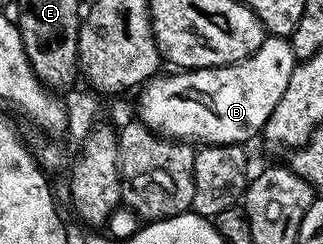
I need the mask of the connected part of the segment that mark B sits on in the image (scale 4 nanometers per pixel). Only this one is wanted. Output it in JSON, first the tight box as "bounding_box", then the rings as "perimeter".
{"bounding_box":[139,35,298,145],"perimeter":[[[266,35],[259,50],[238,64],[173,70],[170,76],[154,76],[140,89],[139,119],[154,131],[186,142],[244,145],[245,140],[264,129],[298,63],[286,37]]]}

